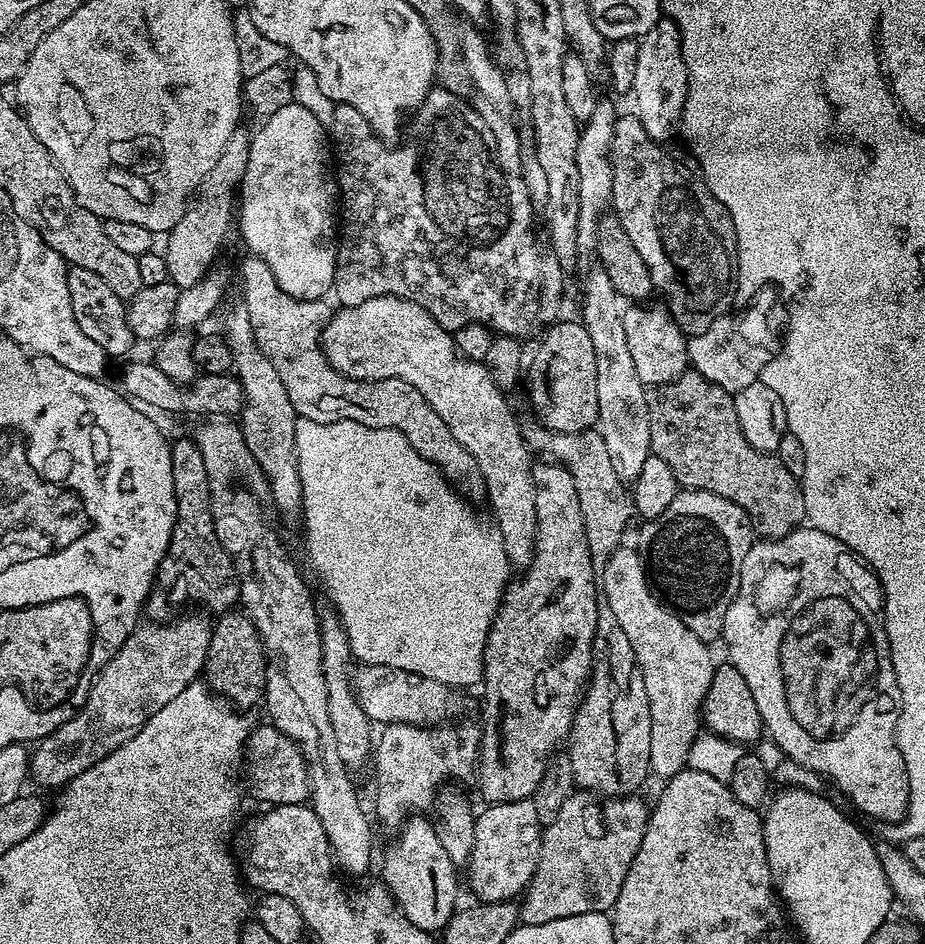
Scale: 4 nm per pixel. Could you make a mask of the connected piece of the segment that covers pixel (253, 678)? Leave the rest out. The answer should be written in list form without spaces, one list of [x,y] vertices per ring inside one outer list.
[[[240,610],[223,613],[215,621],[209,642],[208,658],[204,663],[203,679],[215,695],[240,710],[261,703],[264,685],[268,683],[268,657],[252,619]]]

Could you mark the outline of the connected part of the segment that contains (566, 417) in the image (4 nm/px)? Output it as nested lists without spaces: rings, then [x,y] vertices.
[[[557,319],[543,329],[539,337],[540,345],[536,353],[531,353],[530,367],[526,372],[528,396],[532,399],[532,408],[536,411],[535,419],[552,432],[586,432],[596,424],[598,418],[598,366],[594,363],[594,345],[590,343],[590,334],[579,319]]]

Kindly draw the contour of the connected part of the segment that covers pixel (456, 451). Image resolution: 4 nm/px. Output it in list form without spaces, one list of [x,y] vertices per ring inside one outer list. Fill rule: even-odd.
[[[251,254],[245,255],[245,260],[238,268],[238,276],[244,279],[244,300],[242,306],[250,318],[250,326],[254,326],[254,338],[262,354],[278,370],[278,378],[282,378],[282,386],[286,386],[286,395],[290,398],[290,406],[294,406],[297,417],[302,420],[313,420],[314,422],[330,422],[331,420],[353,420],[362,426],[371,428],[393,428],[404,435],[404,442],[408,448],[418,450],[426,462],[430,462],[440,473],[453,485],[461,489],[472,487],[479,489],[482,481],[480,478],[480,467],[474,462],[470,450],[450,434],[450,426],[434,414],[430,402],[410,386],[410,382],[402,382],[398,378],[386,378],[385,380],[355,380],[349,376],[343,376],[334,366],[328,364],[324,357],[324,350],[320,346],[320,334],[325,324],[332,319],[333,309],[328,308],[329,301],[323,300],[299,300],[290,298],[274,282],[274,274],[270,274],[270,266],[262,262],[262,258]]]

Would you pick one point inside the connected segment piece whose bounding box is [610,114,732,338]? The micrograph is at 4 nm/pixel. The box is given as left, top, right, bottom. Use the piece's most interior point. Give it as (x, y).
(678, 230)

